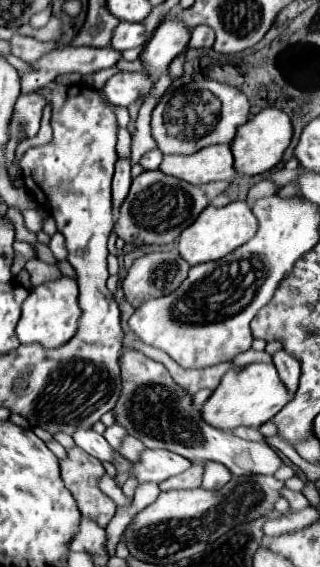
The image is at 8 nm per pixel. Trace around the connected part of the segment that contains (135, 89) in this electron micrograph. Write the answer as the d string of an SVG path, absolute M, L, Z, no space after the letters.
M116 73L114 77L110 77L104 83L104 87L100 91L106 95L106 99L112 105L128 107L144 91L148 93L150 87L152 87L150 79L146 79L146 75L142 75L142 73Z

